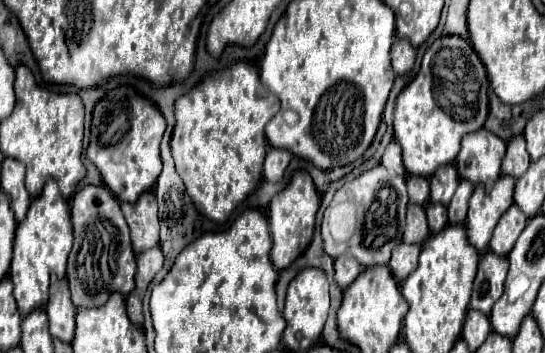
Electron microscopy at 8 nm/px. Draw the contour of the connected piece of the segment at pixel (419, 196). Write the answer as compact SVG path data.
M407 176L407 188L409 188L409 202L413 202L413 204L427 204L427 200L429 200L427 178Z

